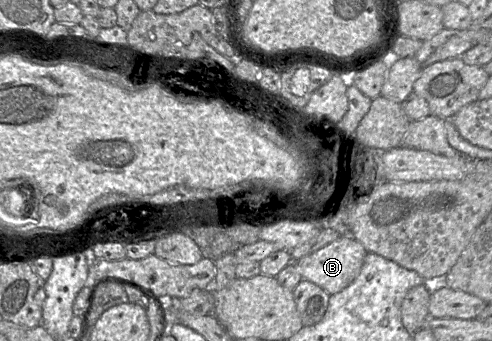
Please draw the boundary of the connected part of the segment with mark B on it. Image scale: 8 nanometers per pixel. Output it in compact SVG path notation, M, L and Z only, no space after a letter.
M342 235L338 239L299 259L293 260L303 279L313 282L328 294L335 294L346 288L358 276L364 258L365 247L351 235Z

